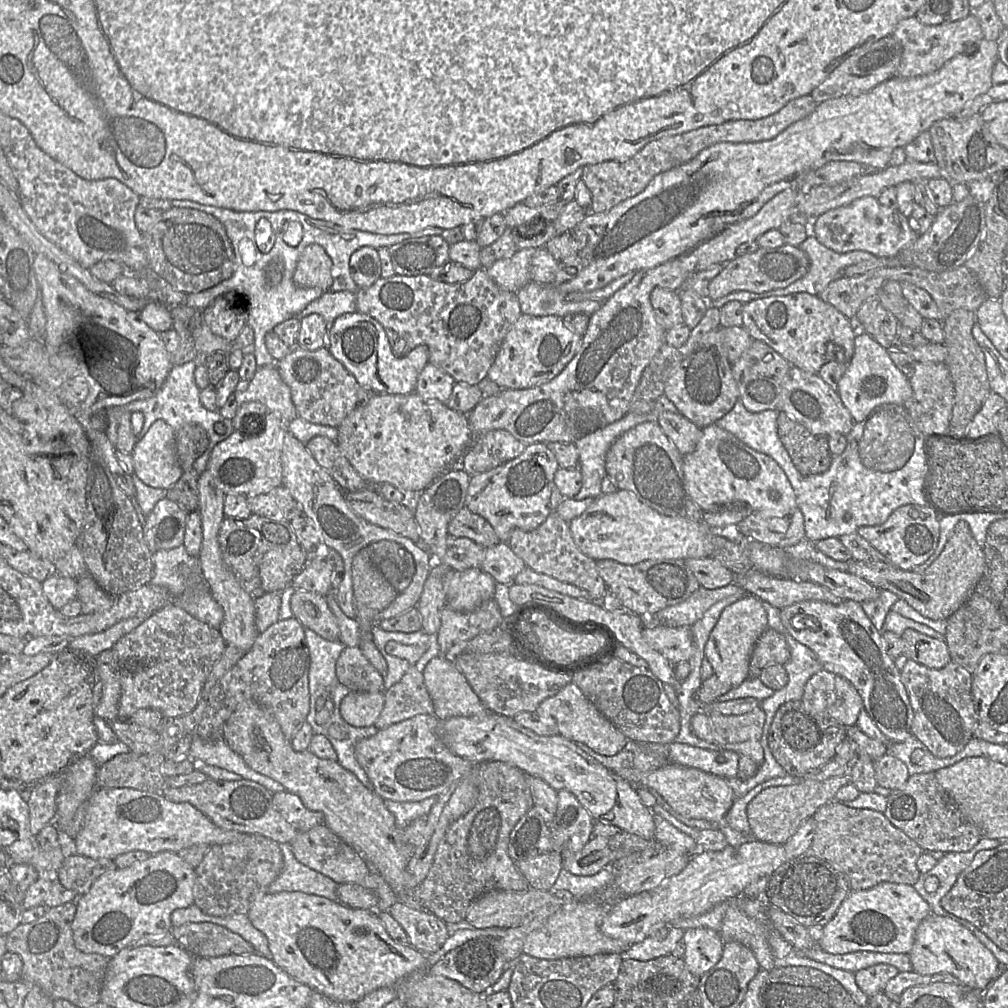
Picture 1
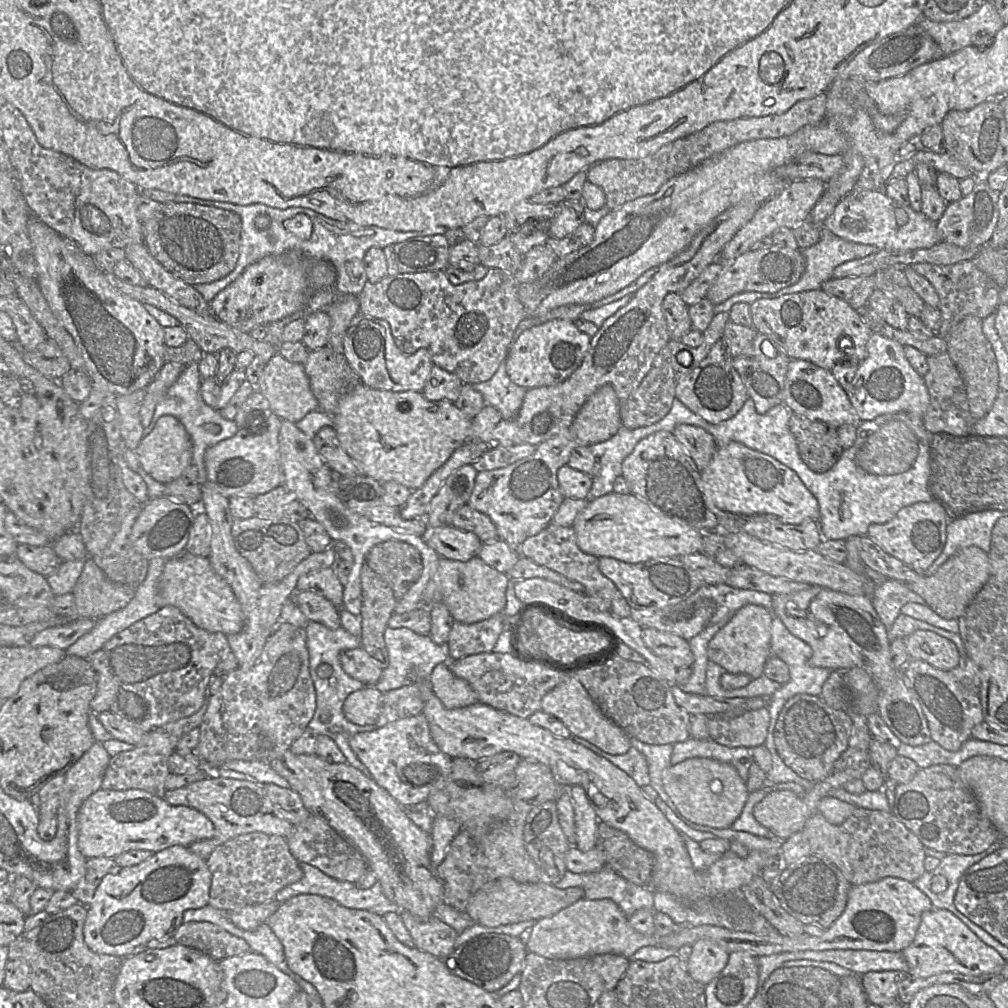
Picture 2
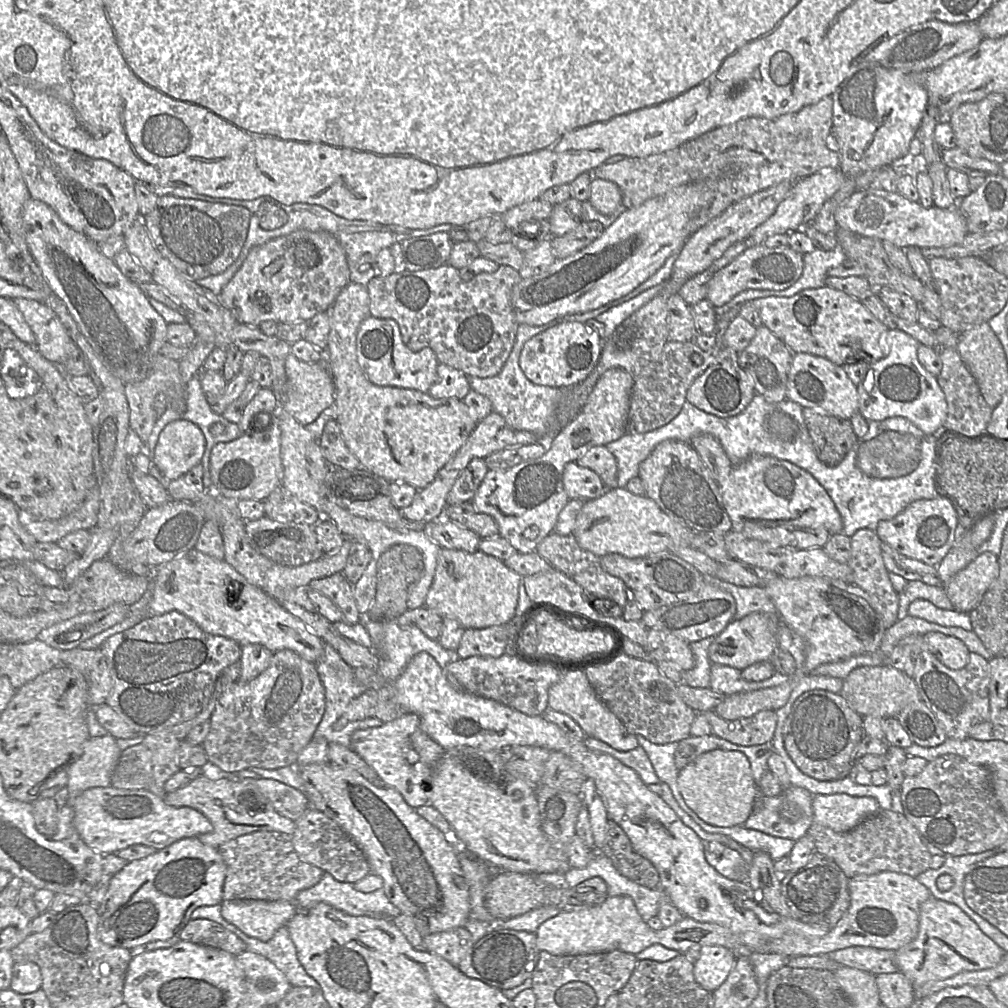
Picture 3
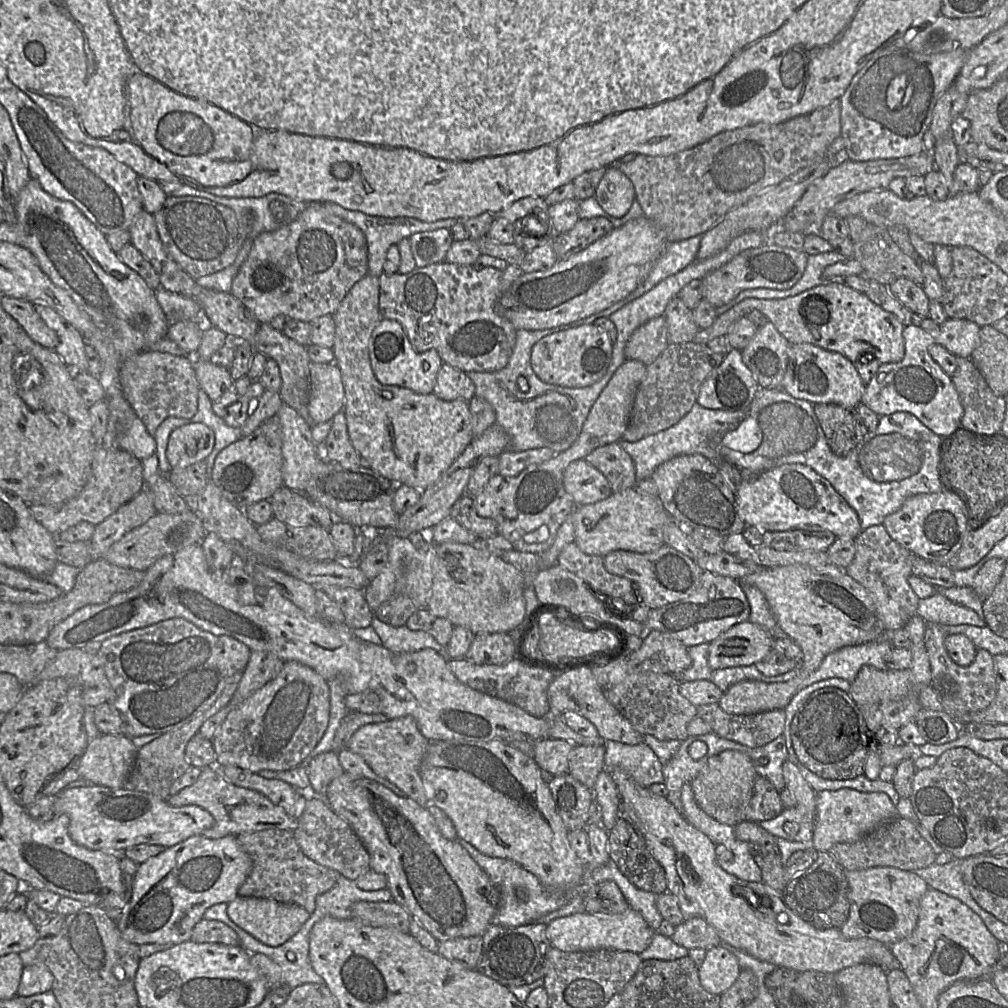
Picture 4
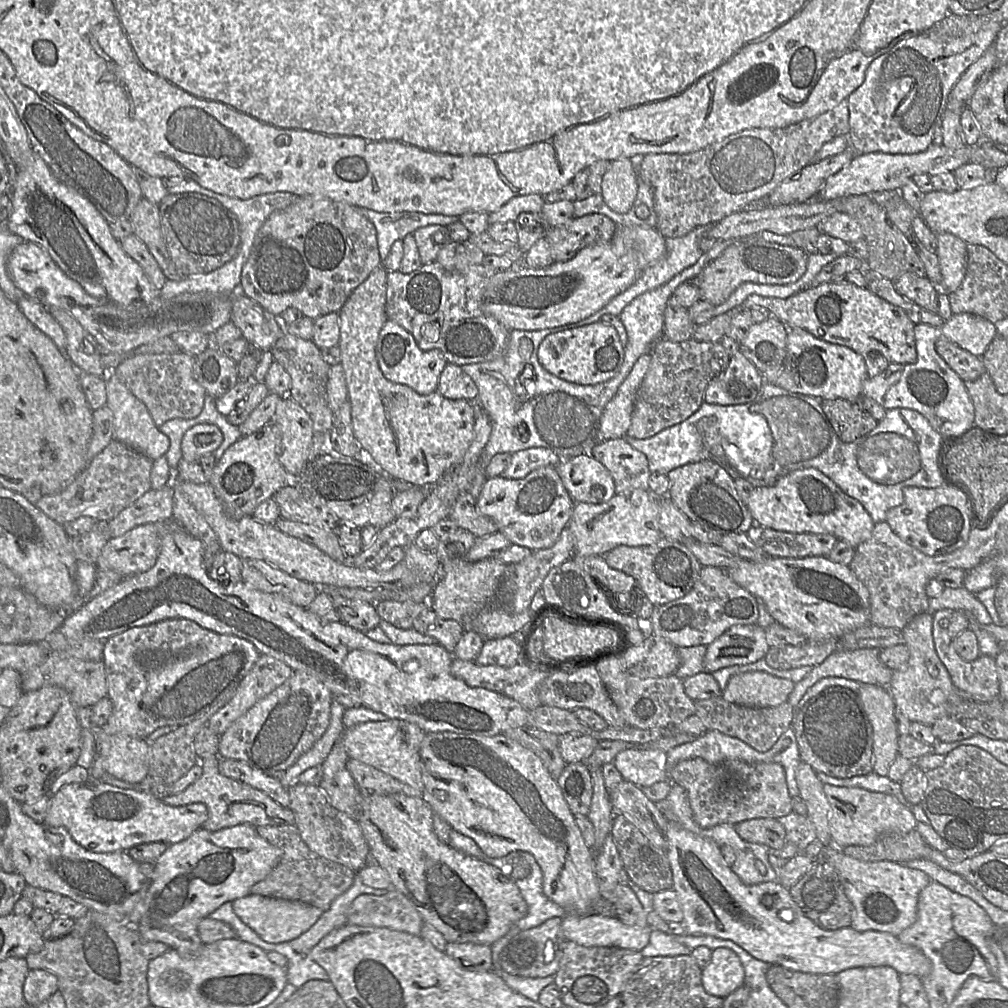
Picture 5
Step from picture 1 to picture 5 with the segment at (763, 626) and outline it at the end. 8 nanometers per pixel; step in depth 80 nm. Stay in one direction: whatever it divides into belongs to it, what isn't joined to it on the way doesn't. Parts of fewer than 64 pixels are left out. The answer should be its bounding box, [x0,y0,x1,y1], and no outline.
[704,624,768,673]

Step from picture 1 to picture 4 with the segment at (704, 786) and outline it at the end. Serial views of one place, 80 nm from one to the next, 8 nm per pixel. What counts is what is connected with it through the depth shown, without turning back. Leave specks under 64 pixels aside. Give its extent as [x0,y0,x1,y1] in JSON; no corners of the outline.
[690,750,755,826]

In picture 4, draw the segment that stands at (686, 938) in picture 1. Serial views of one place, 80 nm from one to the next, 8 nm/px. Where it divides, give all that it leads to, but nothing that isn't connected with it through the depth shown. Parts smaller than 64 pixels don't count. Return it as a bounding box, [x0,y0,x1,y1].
[698,946,742,995]

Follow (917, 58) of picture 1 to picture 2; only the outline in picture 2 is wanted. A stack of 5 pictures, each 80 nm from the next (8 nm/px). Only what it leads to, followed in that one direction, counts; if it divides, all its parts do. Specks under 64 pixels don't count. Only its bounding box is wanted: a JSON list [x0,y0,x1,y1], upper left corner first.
[917,1,1003,56]

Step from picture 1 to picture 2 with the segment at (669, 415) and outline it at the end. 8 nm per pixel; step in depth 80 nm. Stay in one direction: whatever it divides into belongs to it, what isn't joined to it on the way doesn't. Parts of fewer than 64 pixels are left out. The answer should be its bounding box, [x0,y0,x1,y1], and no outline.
[672,424,718,470]

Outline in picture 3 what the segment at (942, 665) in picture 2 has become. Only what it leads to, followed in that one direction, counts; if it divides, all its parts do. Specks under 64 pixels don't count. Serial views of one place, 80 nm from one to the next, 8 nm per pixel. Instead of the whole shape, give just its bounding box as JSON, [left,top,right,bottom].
[922,632,970,670]

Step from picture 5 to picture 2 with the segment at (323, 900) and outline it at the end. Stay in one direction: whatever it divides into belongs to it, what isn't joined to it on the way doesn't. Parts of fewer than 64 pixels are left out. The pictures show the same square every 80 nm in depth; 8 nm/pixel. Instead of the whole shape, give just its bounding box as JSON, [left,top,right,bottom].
[206,832,303,911]

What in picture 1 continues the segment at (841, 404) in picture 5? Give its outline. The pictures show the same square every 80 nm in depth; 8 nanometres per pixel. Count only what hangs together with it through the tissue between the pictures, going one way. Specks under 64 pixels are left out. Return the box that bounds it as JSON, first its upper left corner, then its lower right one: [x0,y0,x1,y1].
[777,411,833,476]

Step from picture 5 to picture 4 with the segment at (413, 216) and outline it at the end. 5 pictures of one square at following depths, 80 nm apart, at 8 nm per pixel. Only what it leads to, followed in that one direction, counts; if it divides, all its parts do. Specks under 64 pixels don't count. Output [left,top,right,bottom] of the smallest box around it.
[320,202,459,276]

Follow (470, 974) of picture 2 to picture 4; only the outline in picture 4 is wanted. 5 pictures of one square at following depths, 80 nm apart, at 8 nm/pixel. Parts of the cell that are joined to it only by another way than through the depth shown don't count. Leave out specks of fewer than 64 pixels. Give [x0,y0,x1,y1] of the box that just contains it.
[476,923,552,987]

